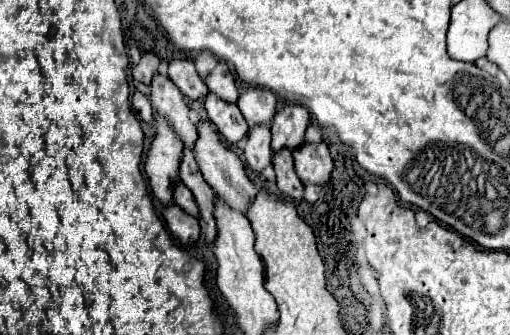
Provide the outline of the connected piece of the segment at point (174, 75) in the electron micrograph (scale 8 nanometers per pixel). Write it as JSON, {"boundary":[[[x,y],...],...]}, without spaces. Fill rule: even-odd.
{"boundary":[[[173,60],[169,64],[169,78],[189,100],[199,100],[207,94],[207,86],[197,76],[197,70],[189,60]]]}

